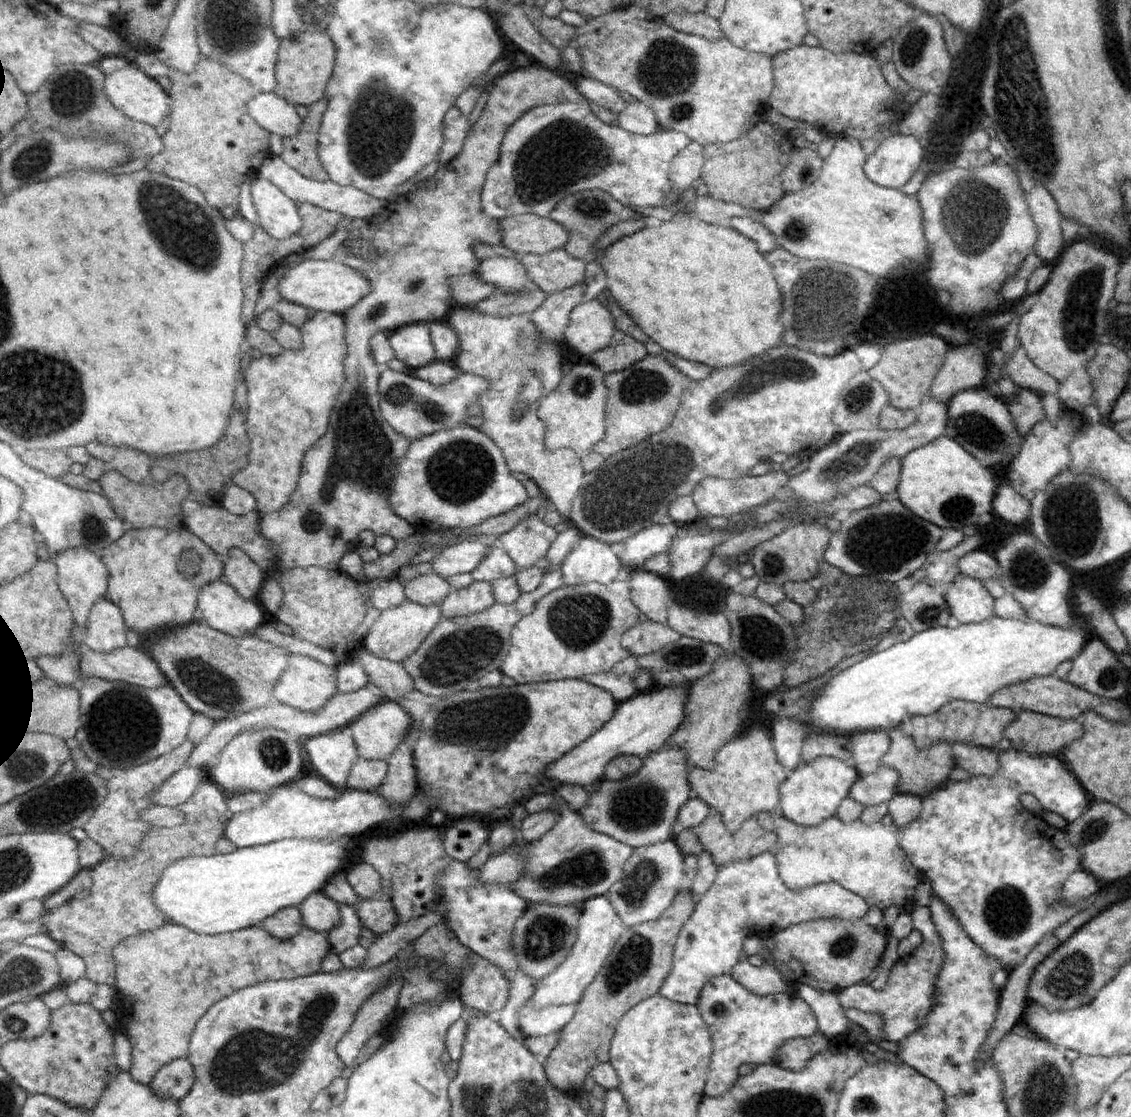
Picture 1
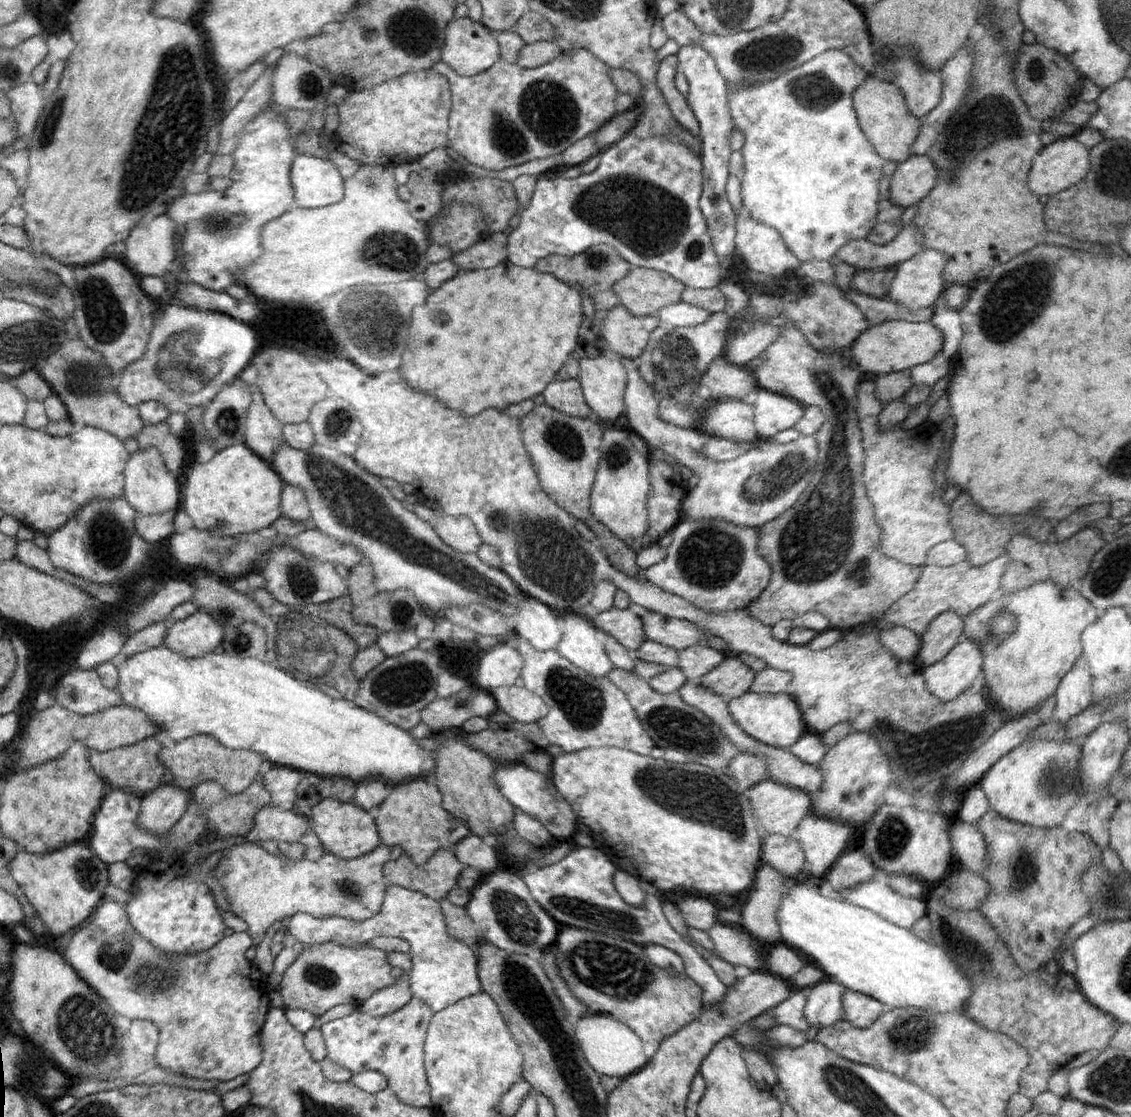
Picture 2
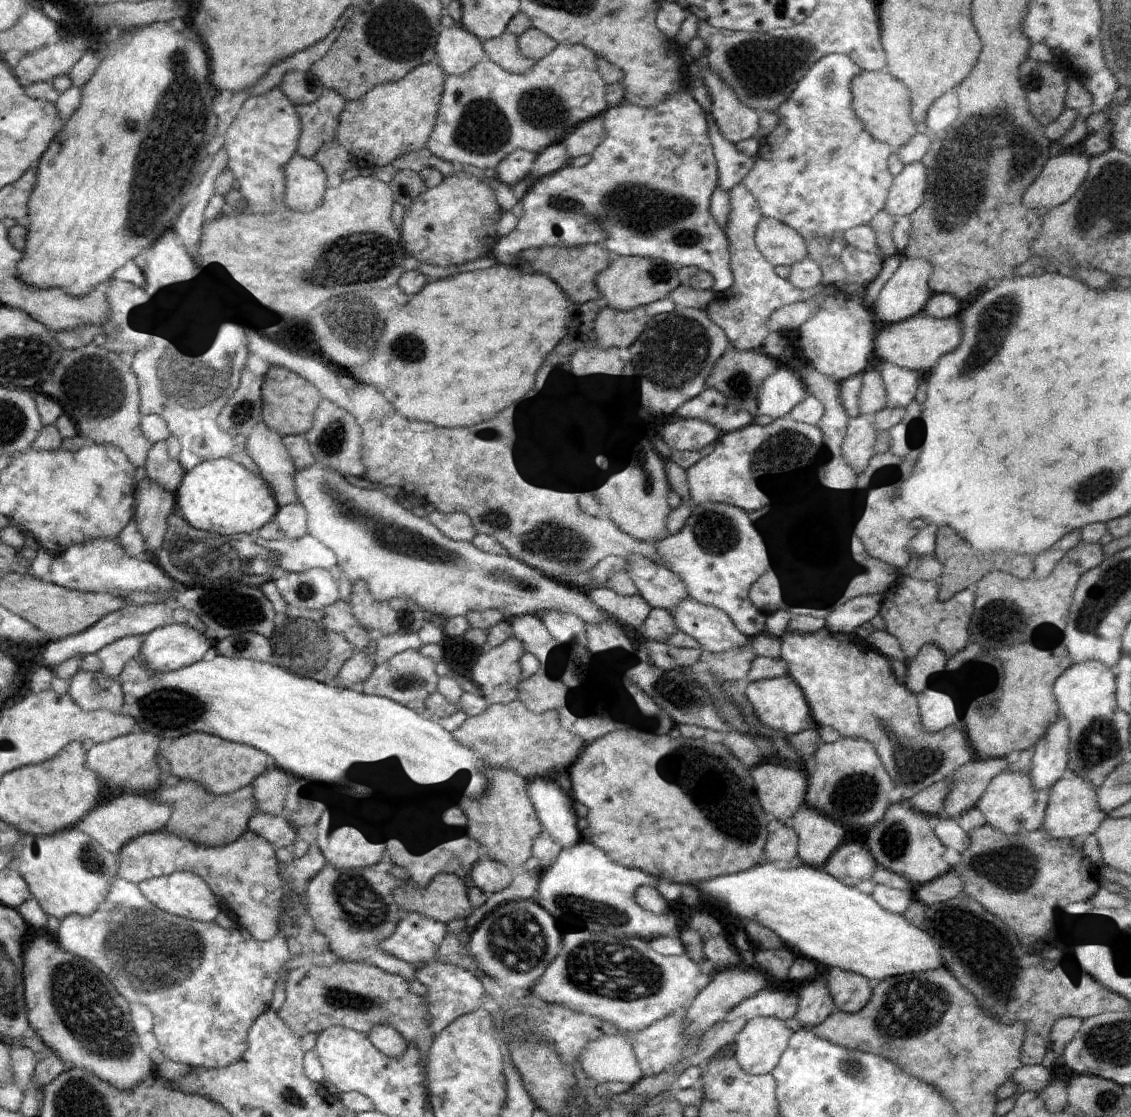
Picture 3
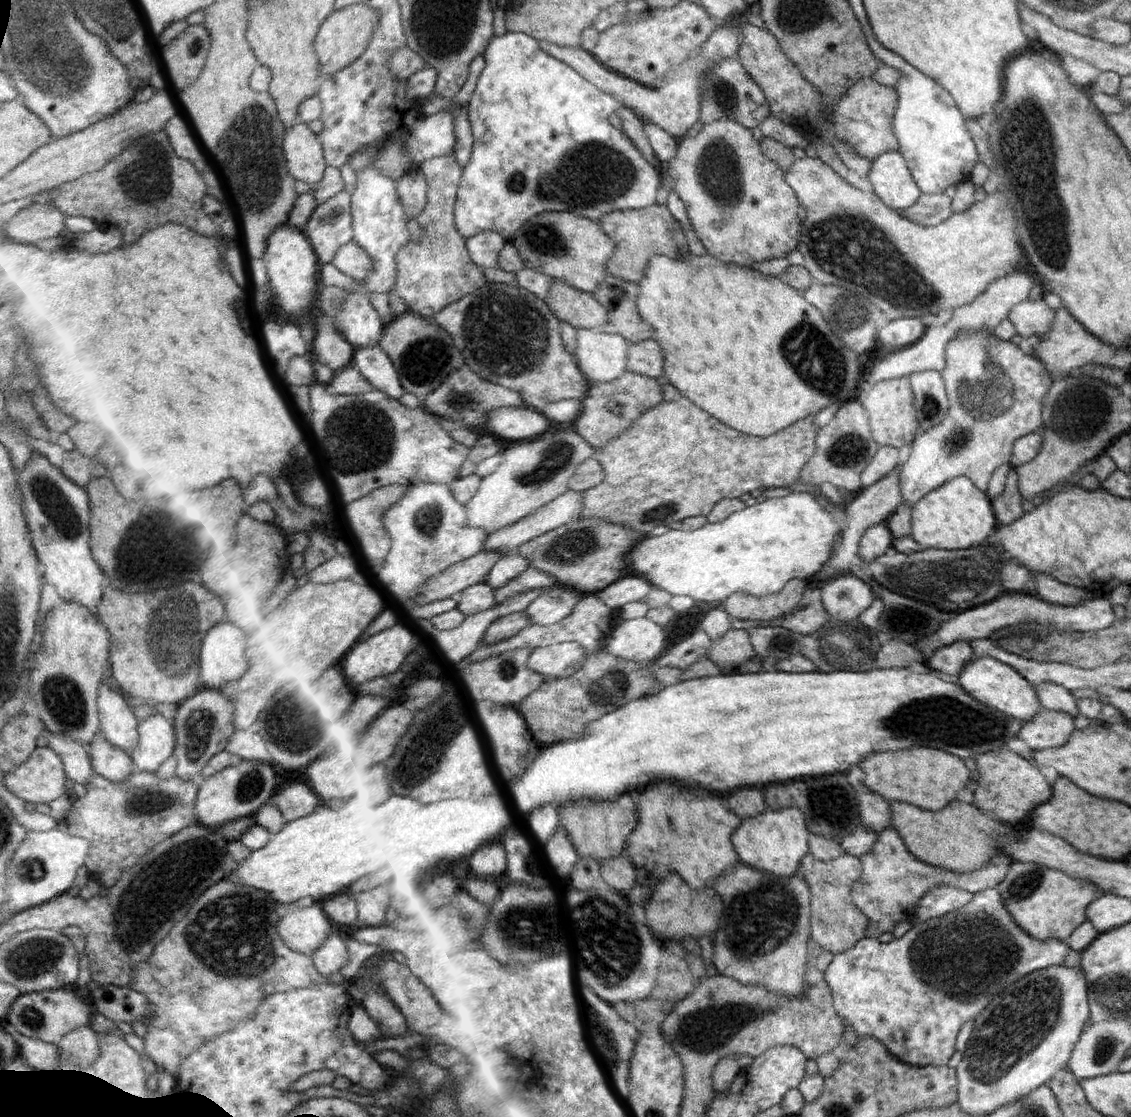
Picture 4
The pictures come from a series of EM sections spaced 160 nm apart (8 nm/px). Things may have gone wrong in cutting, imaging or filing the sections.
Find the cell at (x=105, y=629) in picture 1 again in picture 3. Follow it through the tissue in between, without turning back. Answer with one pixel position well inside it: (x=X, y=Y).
(x=1051, y=756)

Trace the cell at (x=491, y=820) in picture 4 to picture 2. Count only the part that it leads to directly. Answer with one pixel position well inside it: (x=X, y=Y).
(x=866, y=955)

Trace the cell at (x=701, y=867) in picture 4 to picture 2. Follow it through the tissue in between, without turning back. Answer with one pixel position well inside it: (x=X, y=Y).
(x=413, y=820)

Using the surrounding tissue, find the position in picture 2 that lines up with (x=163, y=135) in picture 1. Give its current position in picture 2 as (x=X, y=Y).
(x=1039, y=197)

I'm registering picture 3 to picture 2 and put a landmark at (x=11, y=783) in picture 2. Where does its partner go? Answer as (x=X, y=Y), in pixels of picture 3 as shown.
(x=5, y=766)

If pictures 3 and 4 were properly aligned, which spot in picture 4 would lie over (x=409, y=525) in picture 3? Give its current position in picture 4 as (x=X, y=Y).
(x=764, y=514)

